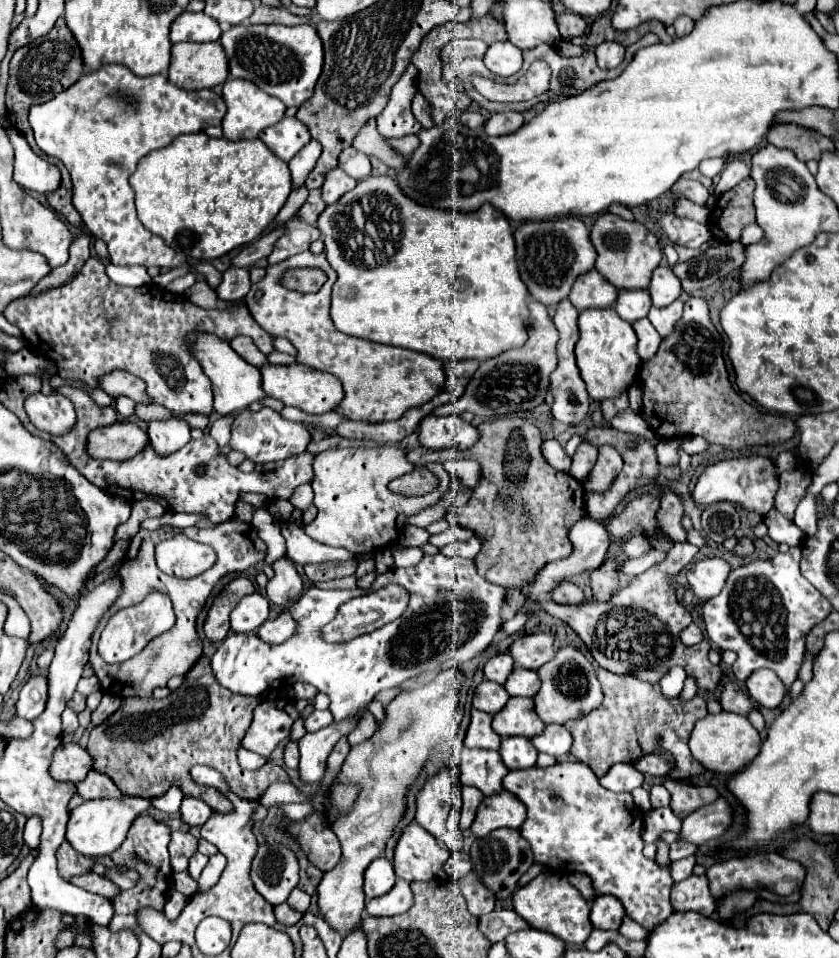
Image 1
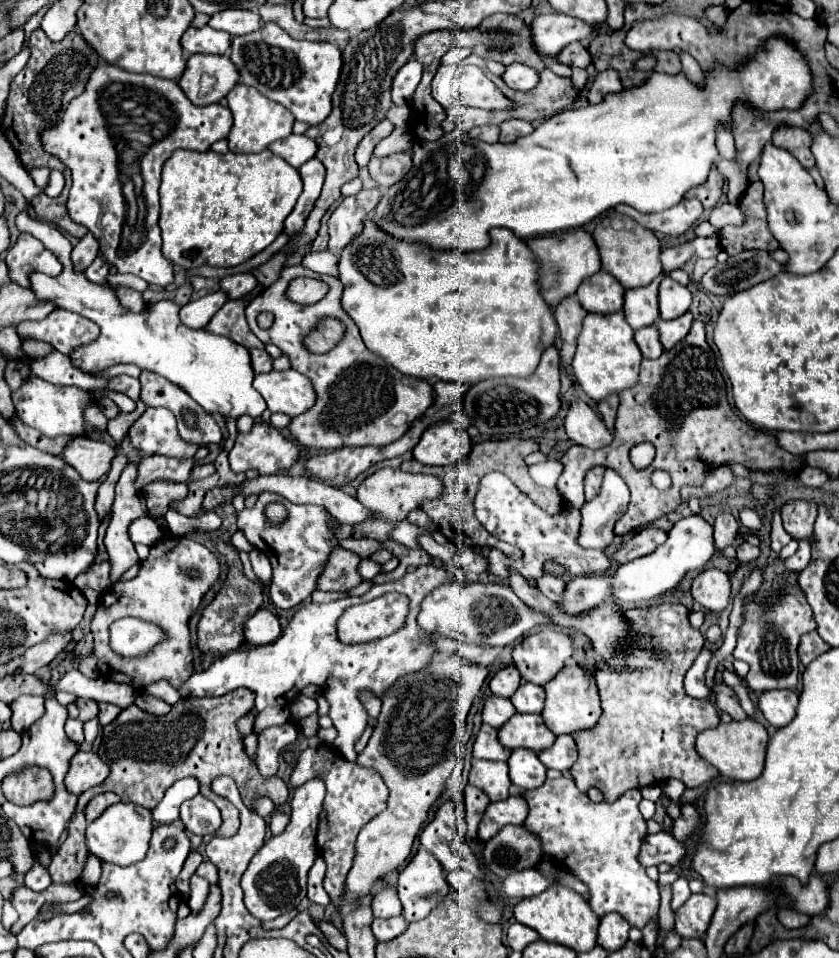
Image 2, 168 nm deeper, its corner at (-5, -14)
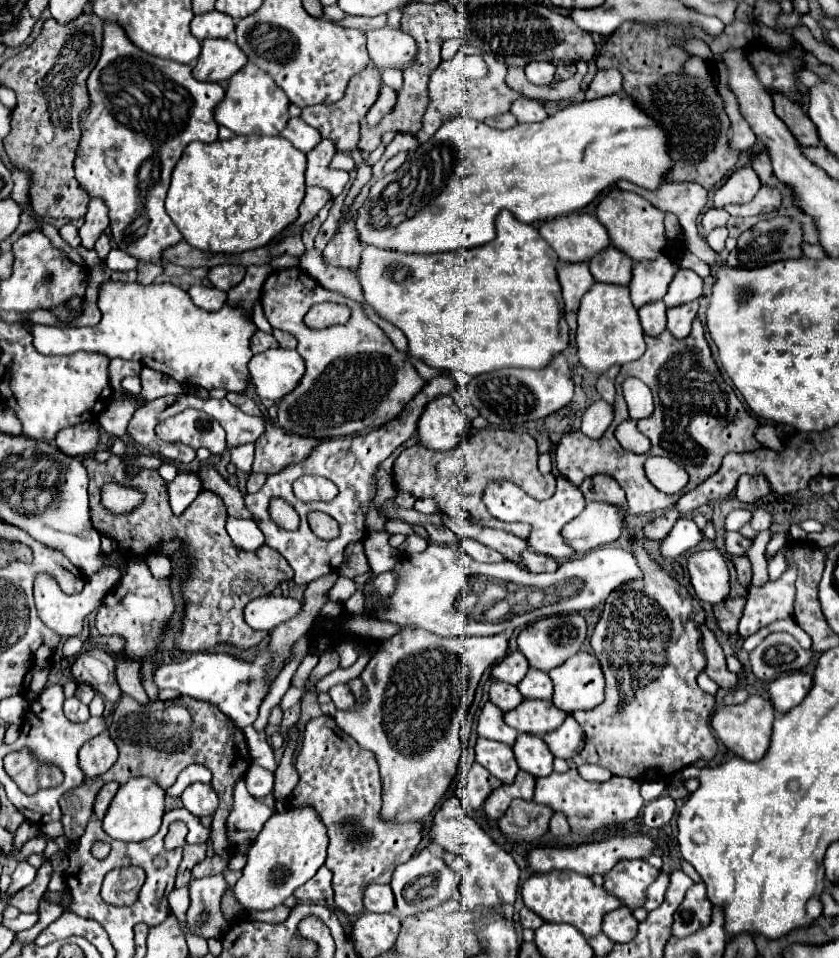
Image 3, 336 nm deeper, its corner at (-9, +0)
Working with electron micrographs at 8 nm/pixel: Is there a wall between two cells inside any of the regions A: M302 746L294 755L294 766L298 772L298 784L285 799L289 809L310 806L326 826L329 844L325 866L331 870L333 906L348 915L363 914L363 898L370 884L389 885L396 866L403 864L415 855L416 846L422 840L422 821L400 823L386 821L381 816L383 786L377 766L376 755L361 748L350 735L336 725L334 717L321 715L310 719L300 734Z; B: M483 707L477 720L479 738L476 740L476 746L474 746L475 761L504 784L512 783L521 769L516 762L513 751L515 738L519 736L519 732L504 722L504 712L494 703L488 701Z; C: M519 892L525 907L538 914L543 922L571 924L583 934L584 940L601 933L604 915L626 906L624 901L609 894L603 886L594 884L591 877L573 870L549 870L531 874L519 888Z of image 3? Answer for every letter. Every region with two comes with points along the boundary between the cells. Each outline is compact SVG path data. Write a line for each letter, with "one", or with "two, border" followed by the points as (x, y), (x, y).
A: one
B: two, border (479, 737), (495, 739), (512, 745)
C: one

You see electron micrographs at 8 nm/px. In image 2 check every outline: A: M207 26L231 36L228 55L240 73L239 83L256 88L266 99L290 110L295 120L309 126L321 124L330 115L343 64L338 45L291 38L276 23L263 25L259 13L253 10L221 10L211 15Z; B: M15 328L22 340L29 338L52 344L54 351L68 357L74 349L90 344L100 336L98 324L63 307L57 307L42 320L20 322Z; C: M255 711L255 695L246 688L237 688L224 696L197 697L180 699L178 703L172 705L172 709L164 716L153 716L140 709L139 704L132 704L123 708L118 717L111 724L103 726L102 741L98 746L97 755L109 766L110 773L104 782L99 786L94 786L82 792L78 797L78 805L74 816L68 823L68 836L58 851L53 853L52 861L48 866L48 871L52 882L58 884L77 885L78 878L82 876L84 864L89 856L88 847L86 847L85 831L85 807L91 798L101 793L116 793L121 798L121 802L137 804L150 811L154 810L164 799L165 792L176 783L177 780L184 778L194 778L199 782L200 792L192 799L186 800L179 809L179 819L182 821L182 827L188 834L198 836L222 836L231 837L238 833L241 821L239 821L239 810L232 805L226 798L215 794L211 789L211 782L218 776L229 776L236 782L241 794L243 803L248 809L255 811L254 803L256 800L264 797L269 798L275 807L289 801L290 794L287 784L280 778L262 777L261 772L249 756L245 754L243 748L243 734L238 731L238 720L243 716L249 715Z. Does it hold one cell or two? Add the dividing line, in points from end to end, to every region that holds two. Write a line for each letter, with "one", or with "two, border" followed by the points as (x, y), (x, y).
A: two, border (262, 24), (253, 31), (231, 37)
B: one
C: two, border (199, 792), (219, 809), (222, 823), (215, 834)

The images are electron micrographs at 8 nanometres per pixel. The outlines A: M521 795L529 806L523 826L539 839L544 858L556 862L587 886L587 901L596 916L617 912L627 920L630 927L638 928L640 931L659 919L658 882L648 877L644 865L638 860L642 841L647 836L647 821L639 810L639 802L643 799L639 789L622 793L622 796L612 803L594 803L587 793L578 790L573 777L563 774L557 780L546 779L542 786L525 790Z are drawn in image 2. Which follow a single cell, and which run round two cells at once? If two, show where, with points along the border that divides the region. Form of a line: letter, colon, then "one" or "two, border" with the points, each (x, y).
A: one

